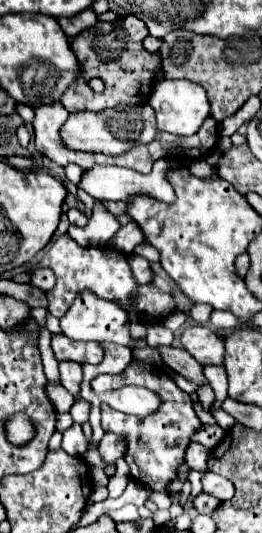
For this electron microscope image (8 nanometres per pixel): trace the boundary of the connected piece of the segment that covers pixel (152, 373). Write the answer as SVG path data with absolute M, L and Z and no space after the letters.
M130 362L130 366L119 375L102 374L92 380L92 388L96 392L106 392L106 390L119 389L126 384L138 384L138 386L148 386L162 398L162 406L156 414L146 416L146 418L136 418L122 414L118 410L112 410L108 404L100 406L102 412L102 428L106 432L114 432L120 438L126 440L126 462L130 466L130 476L150 490L156 492L166 492L168 494L168 484L176 478L178 466L184 462L184 452L190 444L190 436L200 428L200 420L192 408L190 396L176 386L176 382L160 368L152 368L142 362Z

